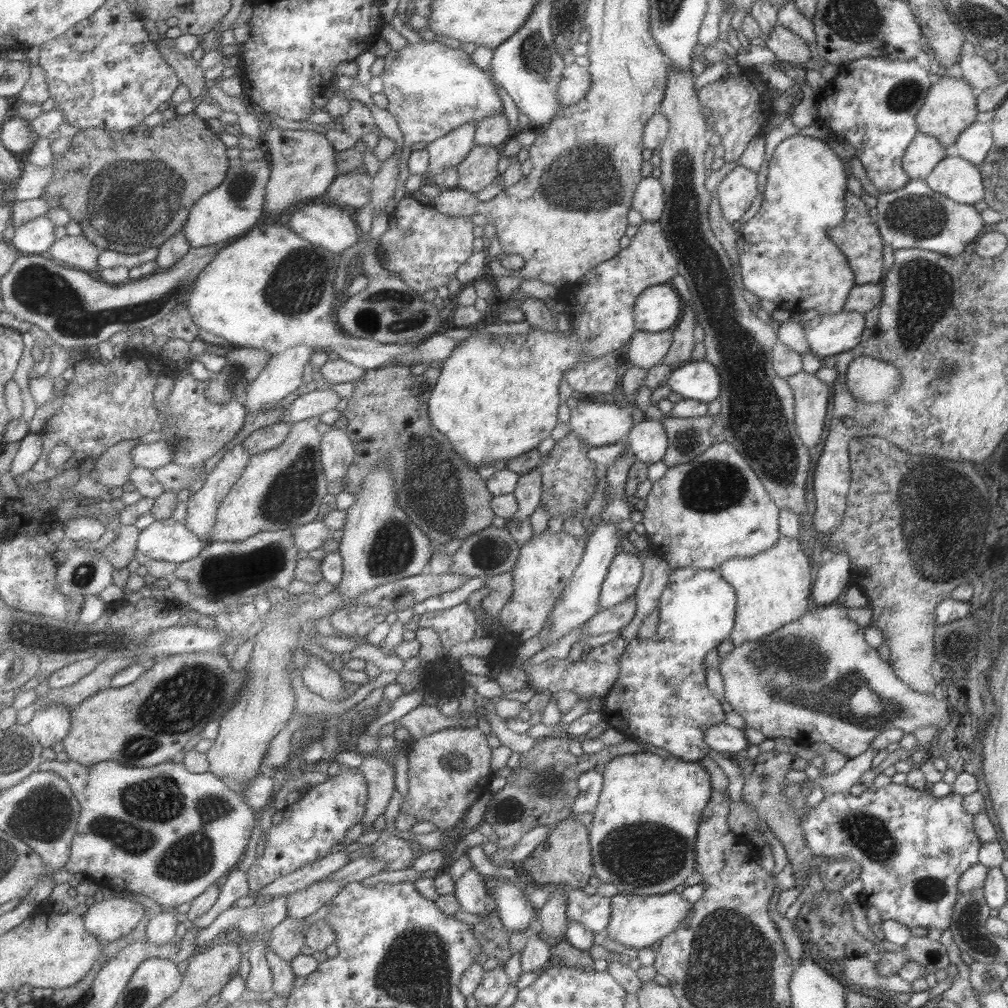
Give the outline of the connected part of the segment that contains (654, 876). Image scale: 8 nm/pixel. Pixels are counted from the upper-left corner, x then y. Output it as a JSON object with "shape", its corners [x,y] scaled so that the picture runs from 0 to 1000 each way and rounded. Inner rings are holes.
{"shape":[[[643,745],[609,752],[597,765],[599,779],[584,820],[589,869],[613,879],[615,887],[661,887],[690,865],[690,829],[698,802],[706,790],[702,766],[690,756],[657,752]]]}

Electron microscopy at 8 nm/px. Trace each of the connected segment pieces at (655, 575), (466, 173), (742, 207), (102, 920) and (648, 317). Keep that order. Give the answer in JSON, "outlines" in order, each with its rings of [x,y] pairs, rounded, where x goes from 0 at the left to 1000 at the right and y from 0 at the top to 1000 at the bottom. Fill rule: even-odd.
{"outlines":[[[[647,552],[638,556],[638,570],[631,585],[632,609],[627,617],[616,624],[616,631],[621,637],[631,632],[631,627],[647,606],[655,601],[658,585],[664,576],[665,560],[655,552]]],[[[472,145],[466,156],[455,166],[456,187],[474,191],[488,185],[497,175],[494,163],[498,156],[498,147]]],[[[730,165],[717,177],[710,188],[718,217],[732,223],[753,192],[751,173],[742,167]]],[[[105,890],[88,901],[84,907],[85,919],[99,932],[116,934],[136,923],[145,906],[145,899],[135,894]]],[[[661,281],[645,284],[631,298],[632,327],[668,327],[676,315],[678,304],[679,297],[669,284]]]]}

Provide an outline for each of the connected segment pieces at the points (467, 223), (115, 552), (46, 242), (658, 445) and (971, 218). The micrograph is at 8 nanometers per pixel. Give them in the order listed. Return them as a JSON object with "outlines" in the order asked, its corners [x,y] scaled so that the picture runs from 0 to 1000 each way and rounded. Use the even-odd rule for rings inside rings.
{"outlines":[[[[401,195],[388,214],[388,226],[377,240],[378,258],[388,271],[398,274],[417,293],[445,283],[471,251],[472,222],[466,215],[439,212],[431,203],[408,195]]],[[[135,521],[124,522],[116,535],[103,545],[103,551],[115,561],[115,564],[125,563],[131,556],[135,556],[141,529],[142,526]]],[[[48,213],[16,226],[13,243],[22,252],[48,253],[49,248],[58,239],[56,236],[56,225],[52,216]]],[[[640,416],[623,429],[621,437],[630,456],[642,461],[657,456],[663,442],[659,426],[657,418]]],[[[903,179],[897,188],[873,192],[870,198],[869,222],[877,242],[886,248],[917,247],[945,255],[966,241],[977,223],[965,203],[945,200],[938,193],[924,188],[918,179]]]]}

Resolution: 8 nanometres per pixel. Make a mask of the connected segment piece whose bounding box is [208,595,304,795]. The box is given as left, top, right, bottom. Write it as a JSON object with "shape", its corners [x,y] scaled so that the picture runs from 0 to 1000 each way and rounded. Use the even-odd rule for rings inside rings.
{"shape":[[[294,590],[290,595],[269,601],[264,610],[265,623],[254,632],[251,653],[245,661],[249,677],[239,689],[236,700],[218,716],[217,730],[206,746],[209,766],[240,789],[246,778],[261,769],[260,760],[267,750],[270,736],[295,706],[297,690],[288,673],[288,663],[294,663],[291,658],[292,646],[302,640],[298,637],[300,619],[293,613],[298,600],[300,596]]]}

